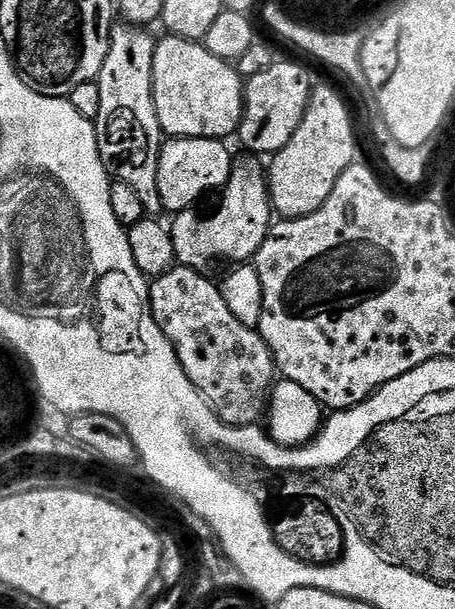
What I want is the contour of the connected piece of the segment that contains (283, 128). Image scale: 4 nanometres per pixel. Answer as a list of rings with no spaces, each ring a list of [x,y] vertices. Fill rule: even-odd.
[[[281,59],[246,81],[243,93],[243,121],[239,124],[237,139],[251,151],[248,153],[274,154],[284,148],[289,138],[293,138],[297,126],[301,126],[303,115],[307,112],[307,104],[311,101],[312,87],[311,76],[301,65]]]

